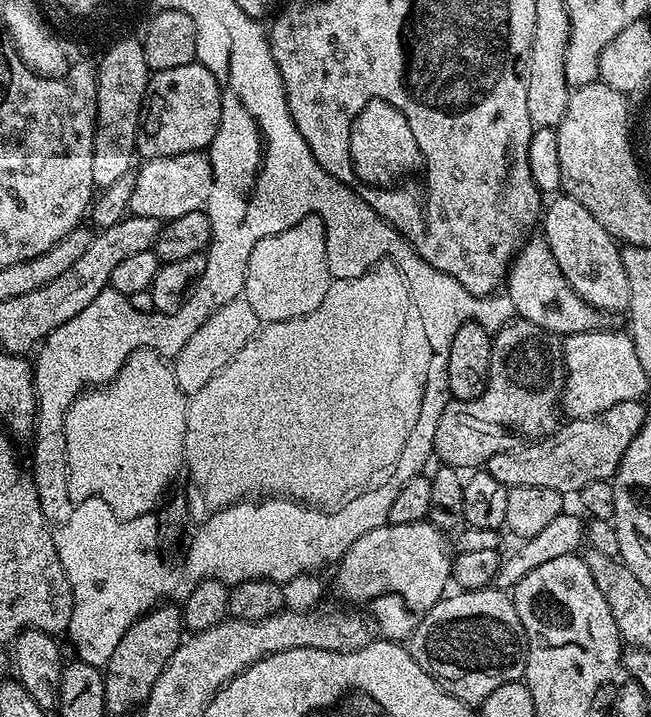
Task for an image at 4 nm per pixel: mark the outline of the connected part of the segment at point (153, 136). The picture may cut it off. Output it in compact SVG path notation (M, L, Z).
M199 62L186 66L174 66L174 70L152 72L148 78L148 89L144 95L144 104L140 108L140 129L136 135L136 151L144 160L170 158L187 152L204 152L212 147L214 134L222 118L222 98L220 83Z

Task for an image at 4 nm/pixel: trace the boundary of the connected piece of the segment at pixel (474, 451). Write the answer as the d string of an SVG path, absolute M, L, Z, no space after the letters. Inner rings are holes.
M519 318L512 320L505 328L492 337L492 357L488 381L473 400L449 399L442 418L438 418L438 430L434 430L434 456L441 465L457 470L476 470L487 465L494 454L502 454L511 448L531 444L533 440L542 440L555 432L562 409L560 396L564 393L564 345L561 337L541 326Z

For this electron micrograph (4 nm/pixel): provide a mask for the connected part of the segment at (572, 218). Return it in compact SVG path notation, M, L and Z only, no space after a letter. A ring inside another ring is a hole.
M567 194L557 195L549 199L542 212L542 239L548 244L566 282L590 306L601 313L616 312L627 309L630 298L630 282L626 278L626 270L622 266L621 245L612 235L578 202Z

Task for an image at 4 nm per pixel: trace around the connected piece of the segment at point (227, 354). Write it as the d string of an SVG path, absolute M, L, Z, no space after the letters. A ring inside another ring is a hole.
M242 296L216 310L214 314L194 332L193 337L186 342L182 350L180 350L179 354L174 358L172 364L173 372L175 374L175 380L179 384L179 388L188 396L197 393L198 390L202 390L202 387L206 386L206 384L214 378L214 375L220 373L221 370L233 360L234 356L246 346L246 342L256 336L261 324L253 309Z

